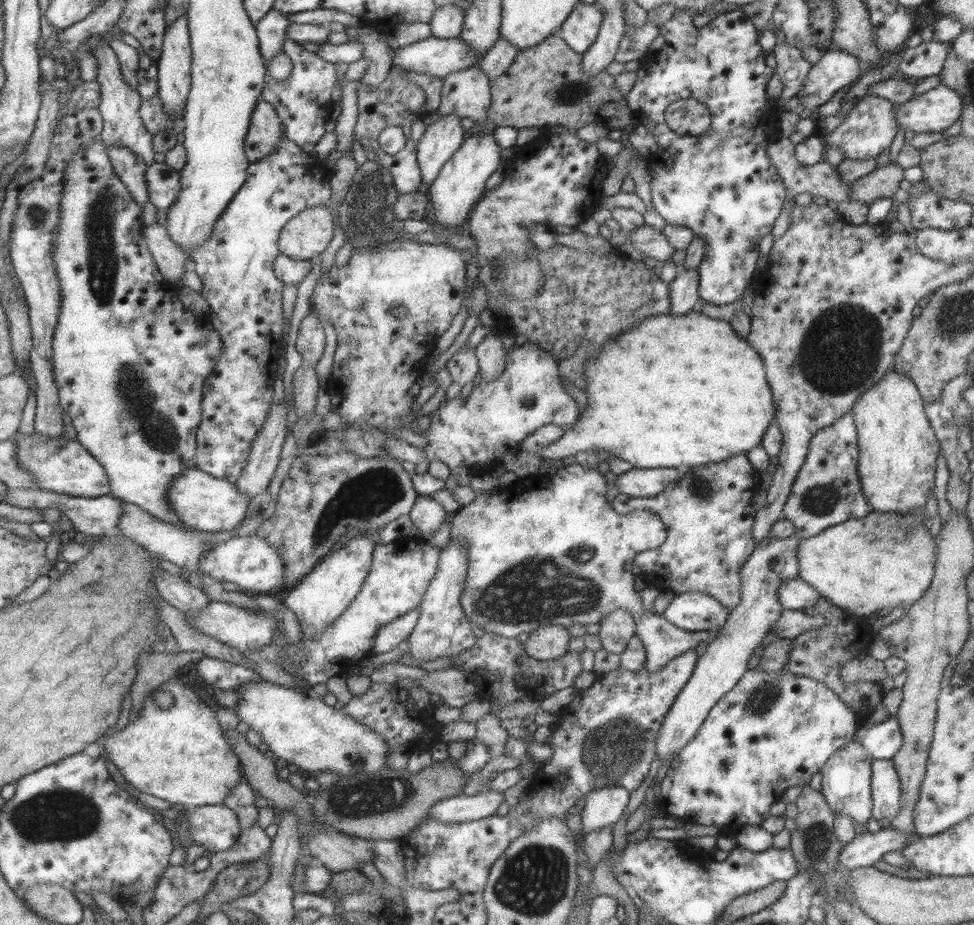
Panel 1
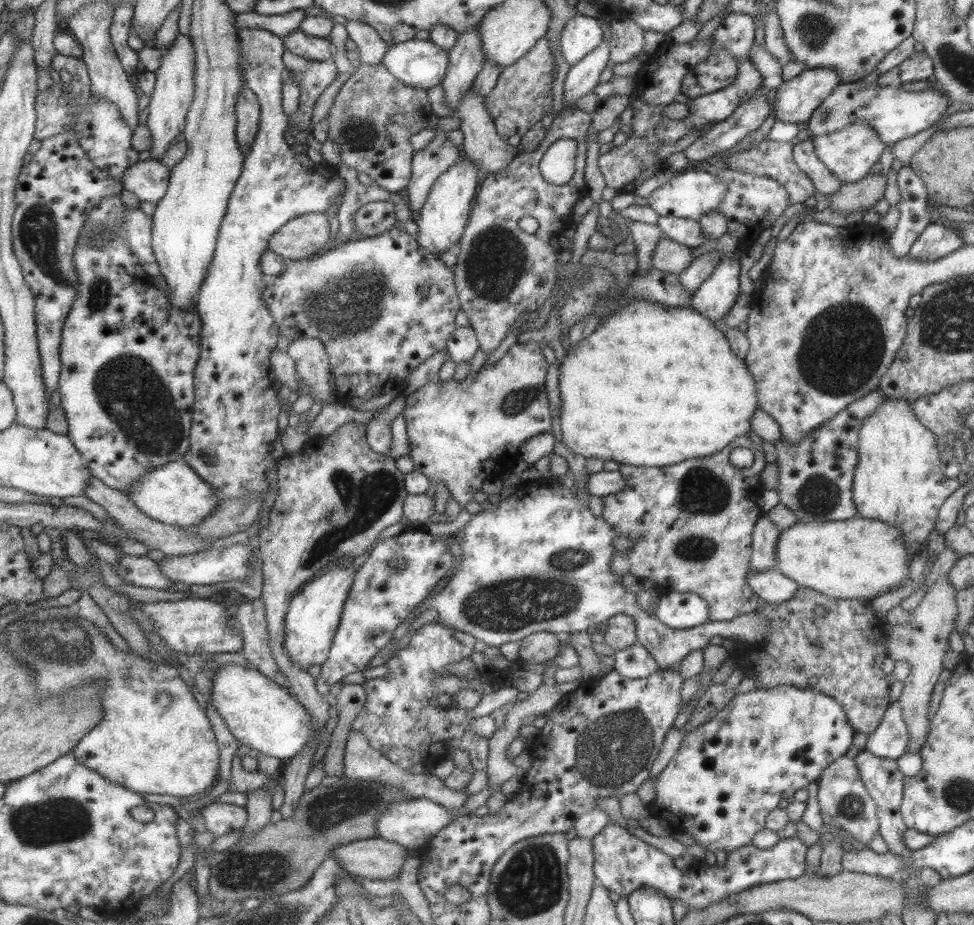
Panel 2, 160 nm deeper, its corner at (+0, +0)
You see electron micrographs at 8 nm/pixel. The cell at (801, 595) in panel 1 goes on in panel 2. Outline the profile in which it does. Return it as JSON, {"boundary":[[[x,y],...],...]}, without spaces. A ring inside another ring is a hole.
{"boundary":[[[775,566],[746,574],[747,586],[761,602],[780,603],[791,598],[798,587],[793,580],[783,576]]]}

